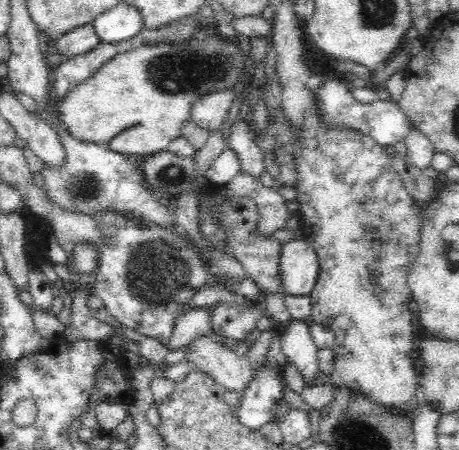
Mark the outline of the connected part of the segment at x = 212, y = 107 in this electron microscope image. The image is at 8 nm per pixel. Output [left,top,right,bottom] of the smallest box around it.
[192,92,234,134]

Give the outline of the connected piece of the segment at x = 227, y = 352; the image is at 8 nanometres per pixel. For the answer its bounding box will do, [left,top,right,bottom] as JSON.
[188,336,254,392]

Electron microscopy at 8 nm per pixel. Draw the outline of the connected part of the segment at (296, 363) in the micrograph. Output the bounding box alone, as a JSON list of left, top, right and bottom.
[280,320,320,386]

